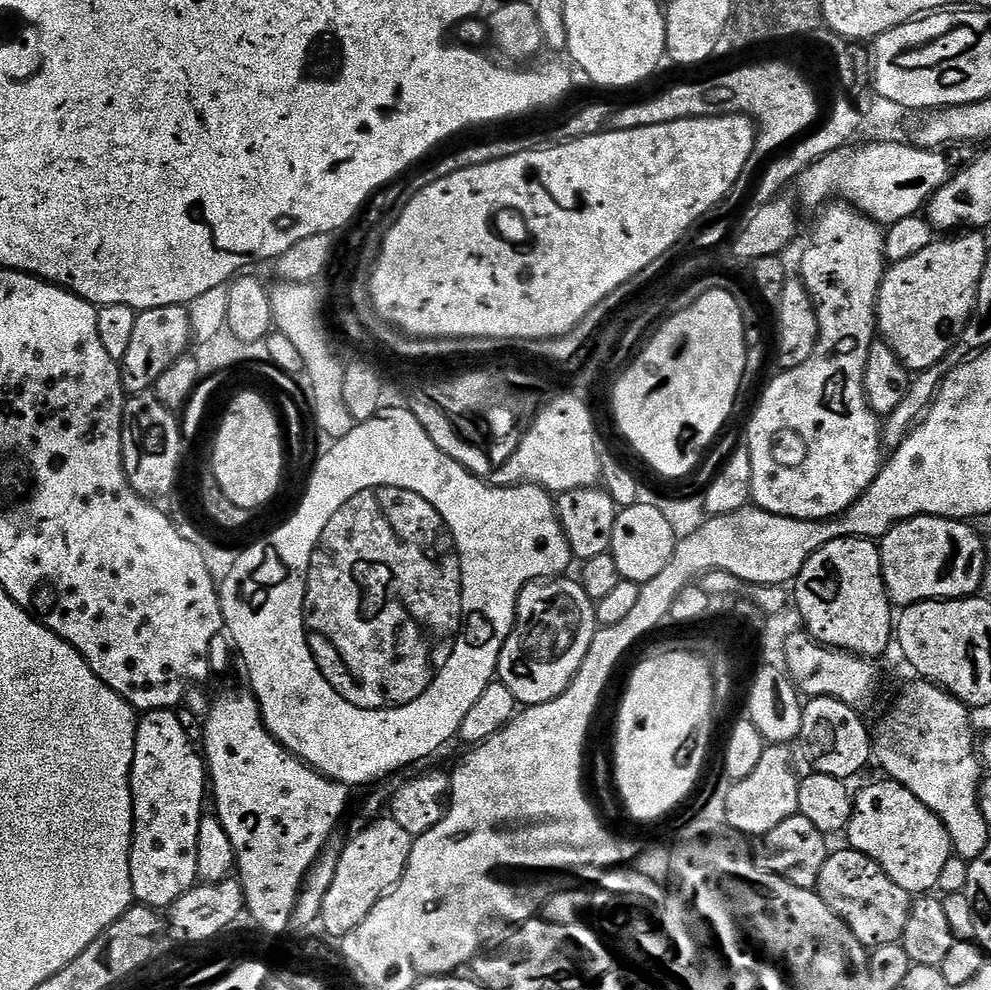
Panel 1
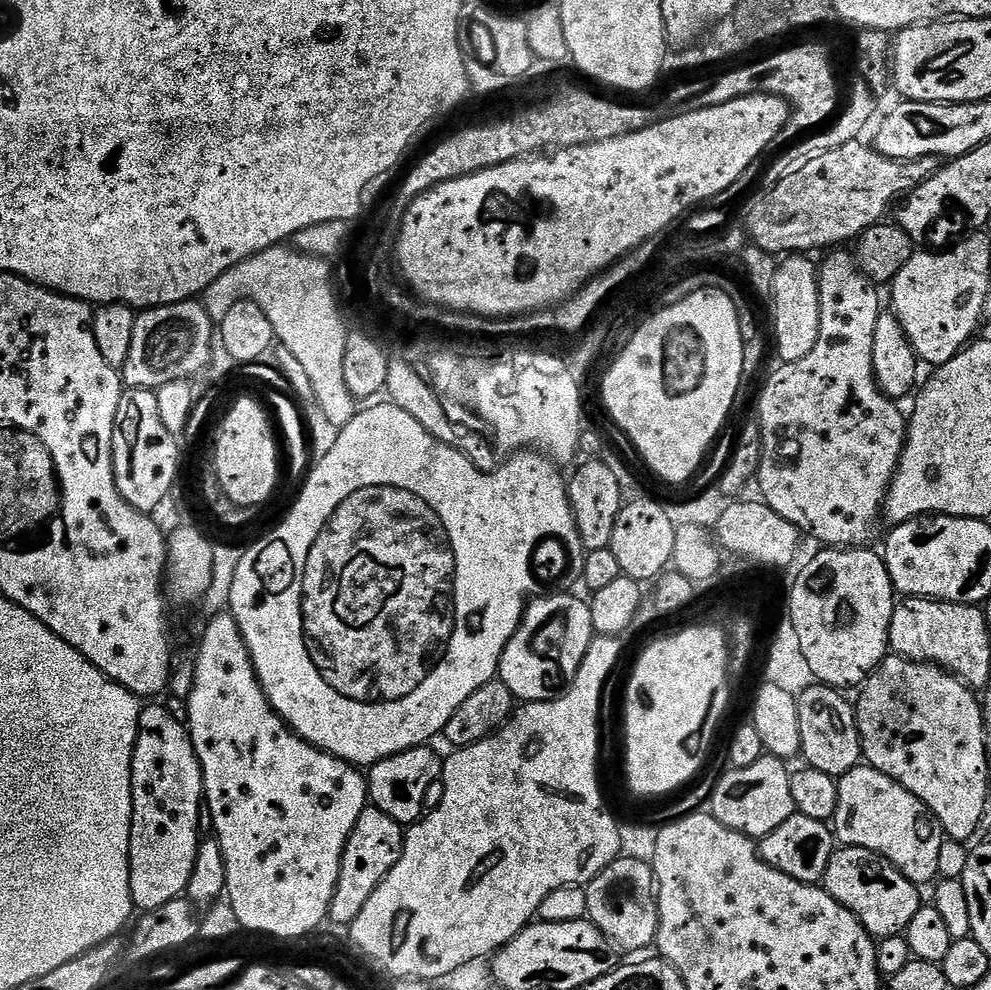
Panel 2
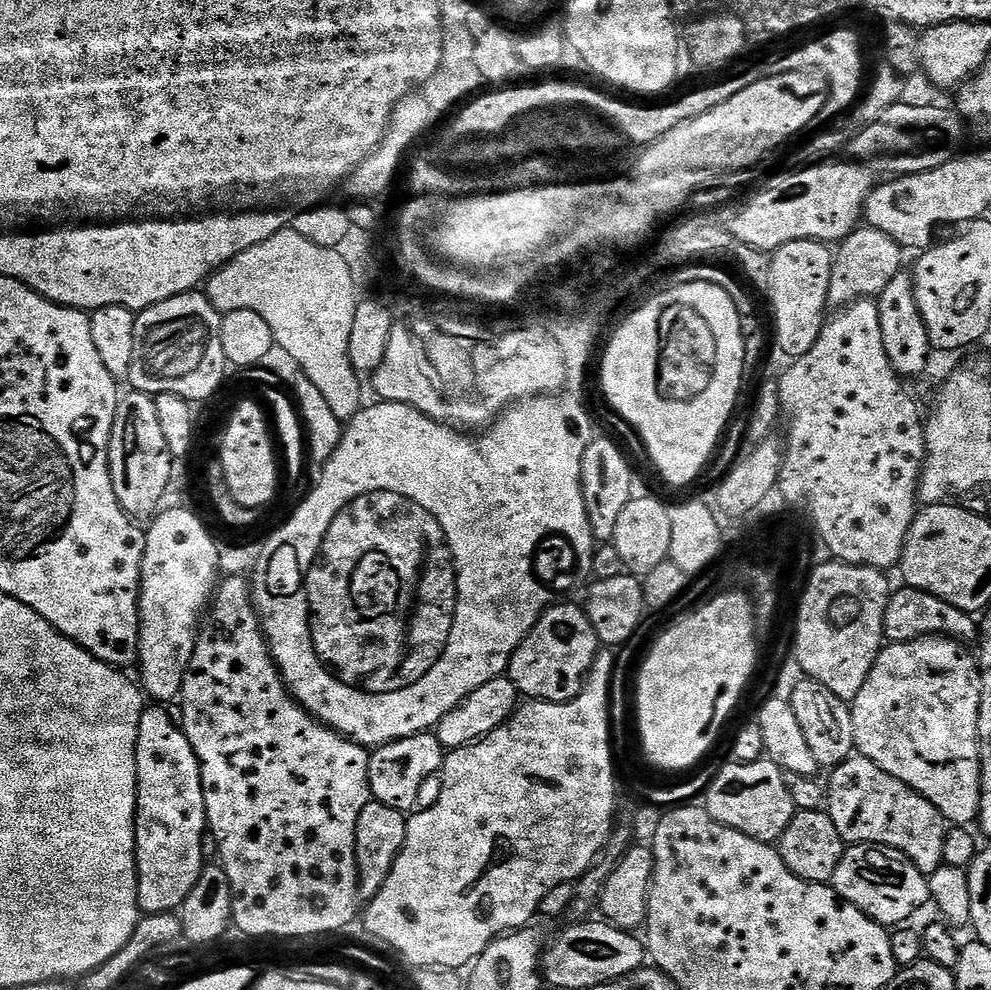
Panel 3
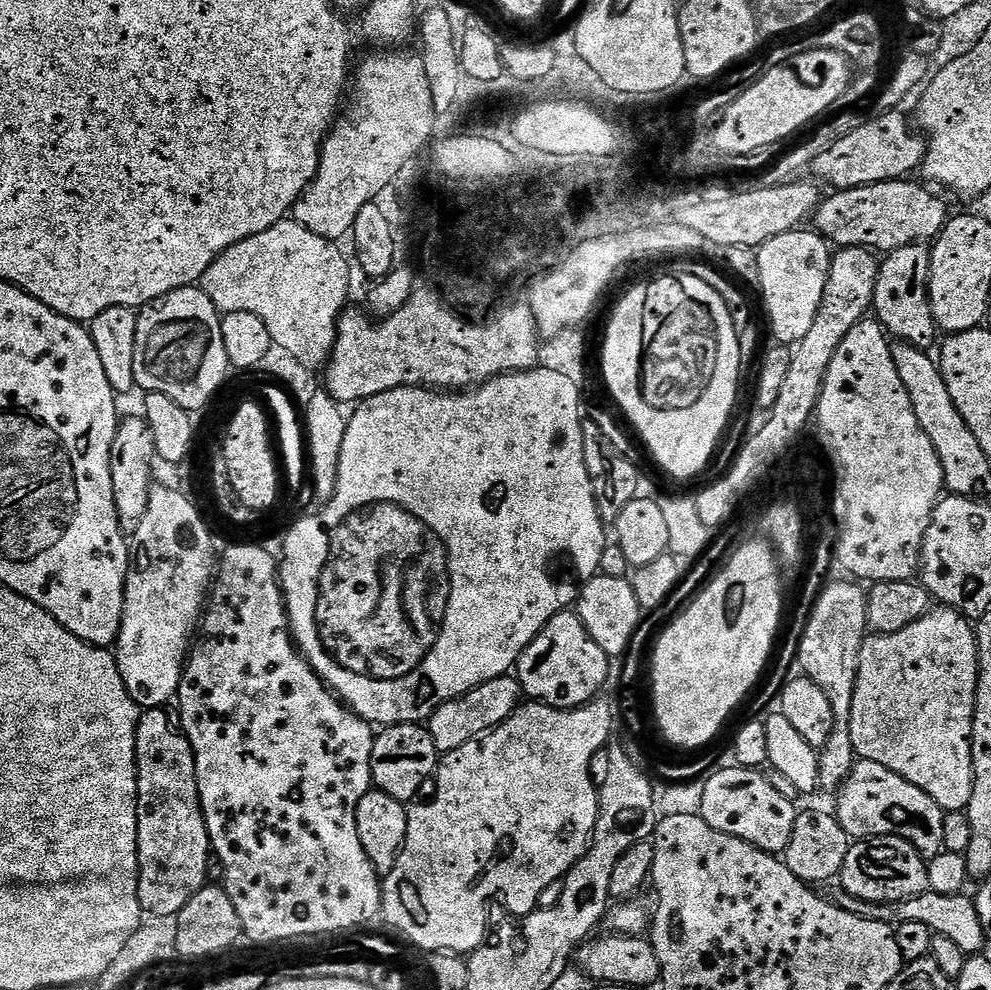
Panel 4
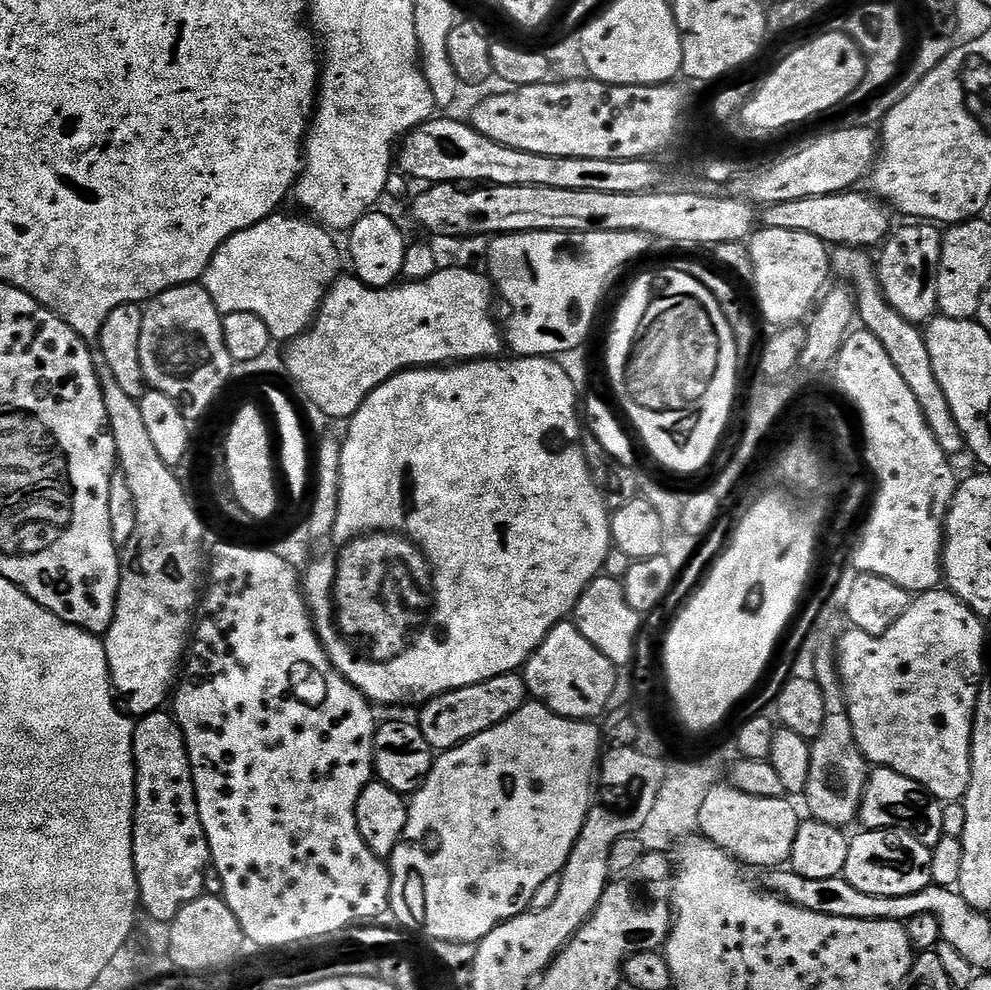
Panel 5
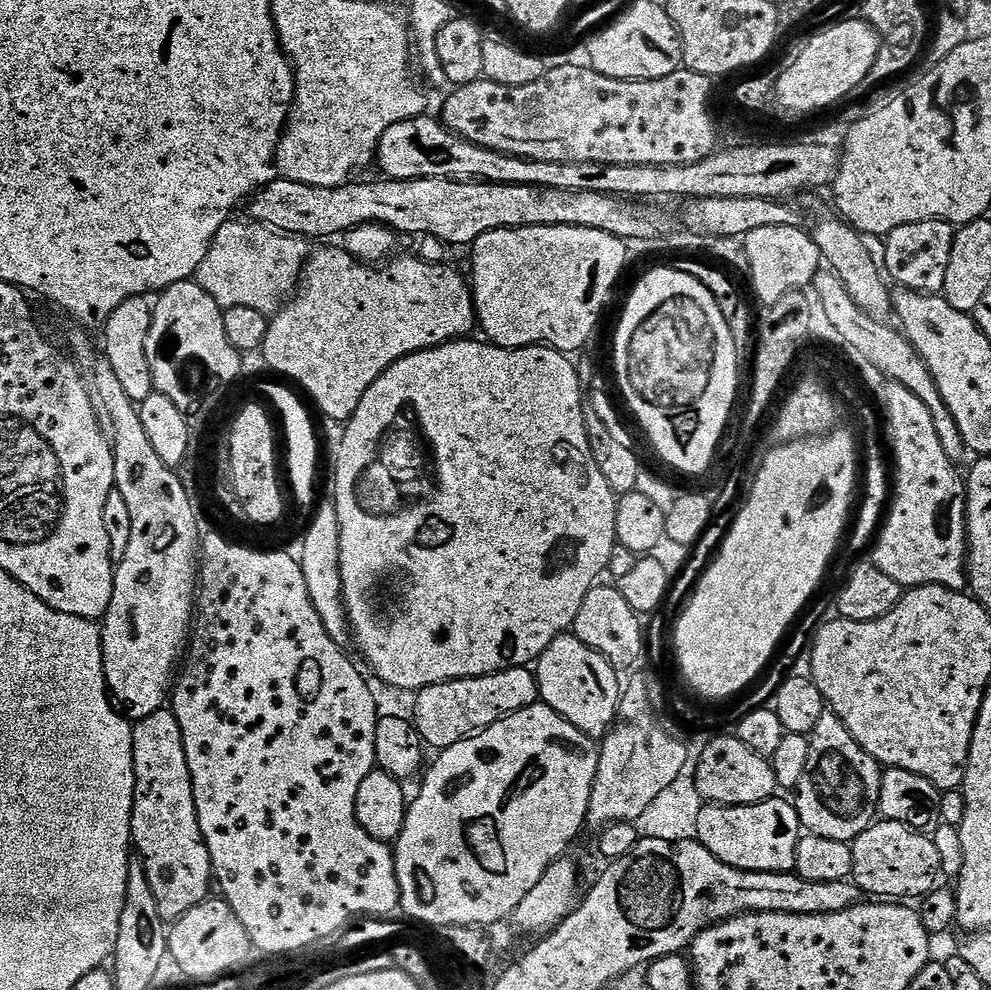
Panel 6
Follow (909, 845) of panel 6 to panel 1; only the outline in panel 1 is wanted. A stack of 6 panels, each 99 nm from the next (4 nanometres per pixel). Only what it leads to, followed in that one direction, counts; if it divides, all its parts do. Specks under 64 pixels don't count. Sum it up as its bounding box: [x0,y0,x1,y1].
[818,846,914,950]

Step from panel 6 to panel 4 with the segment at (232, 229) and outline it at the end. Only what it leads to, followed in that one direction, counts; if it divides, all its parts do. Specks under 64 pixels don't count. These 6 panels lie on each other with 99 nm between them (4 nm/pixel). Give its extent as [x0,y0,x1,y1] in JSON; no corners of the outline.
[198,218,350,369]

